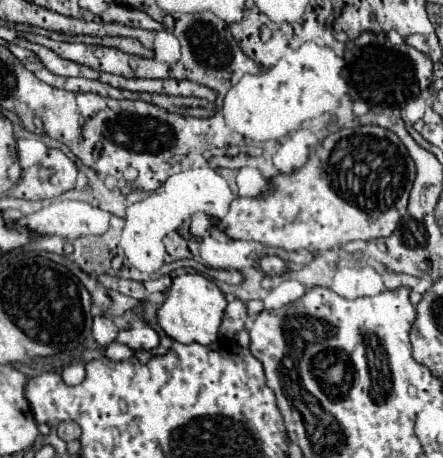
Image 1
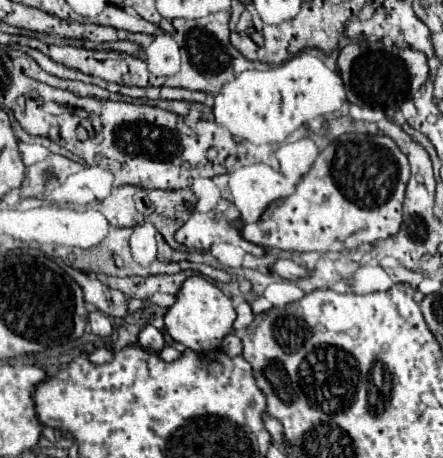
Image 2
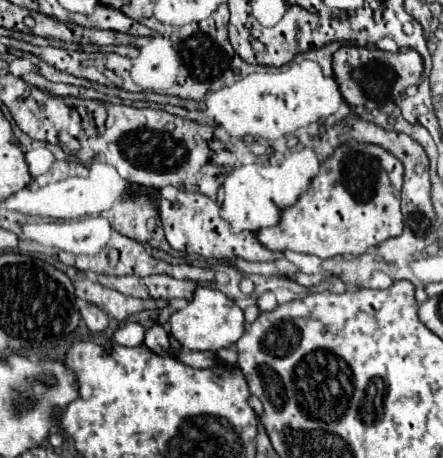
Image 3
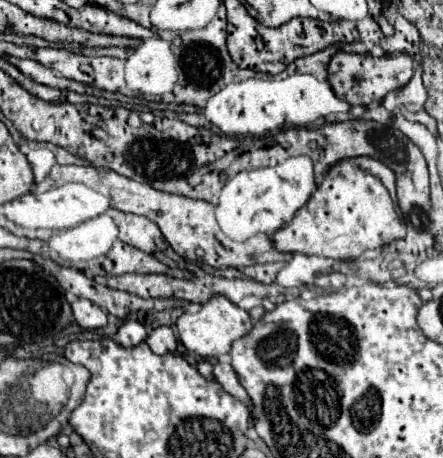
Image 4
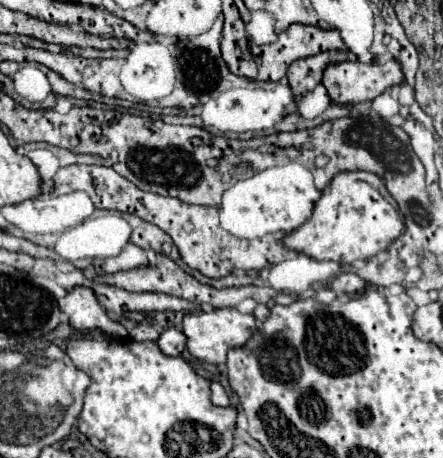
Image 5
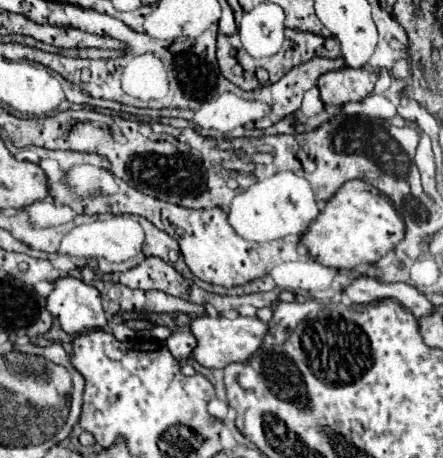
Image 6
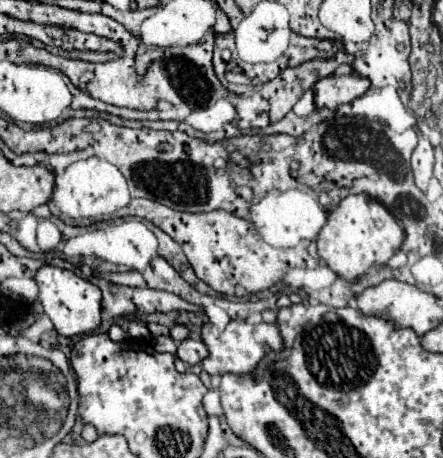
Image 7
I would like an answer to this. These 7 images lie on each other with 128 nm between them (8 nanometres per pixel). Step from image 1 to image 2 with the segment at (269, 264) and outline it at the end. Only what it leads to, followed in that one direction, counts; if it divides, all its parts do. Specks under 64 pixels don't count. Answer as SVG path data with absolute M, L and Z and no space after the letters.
M280 258L280 260L276 260L276 262L272 264L270 272L272 272L274 276L286 278L286 280L298 280L298 278L302 278L302 276L308 274L306 268L298 266L296 262L292 262L292 260L288 260L288 258Z

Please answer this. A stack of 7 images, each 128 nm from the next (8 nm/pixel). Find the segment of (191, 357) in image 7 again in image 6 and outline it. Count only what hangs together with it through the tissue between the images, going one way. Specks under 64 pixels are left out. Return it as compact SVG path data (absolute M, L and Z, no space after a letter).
M174 332L166 338L166 348L176 360L190 358L194 346L196 346L196 338L190 332Z

